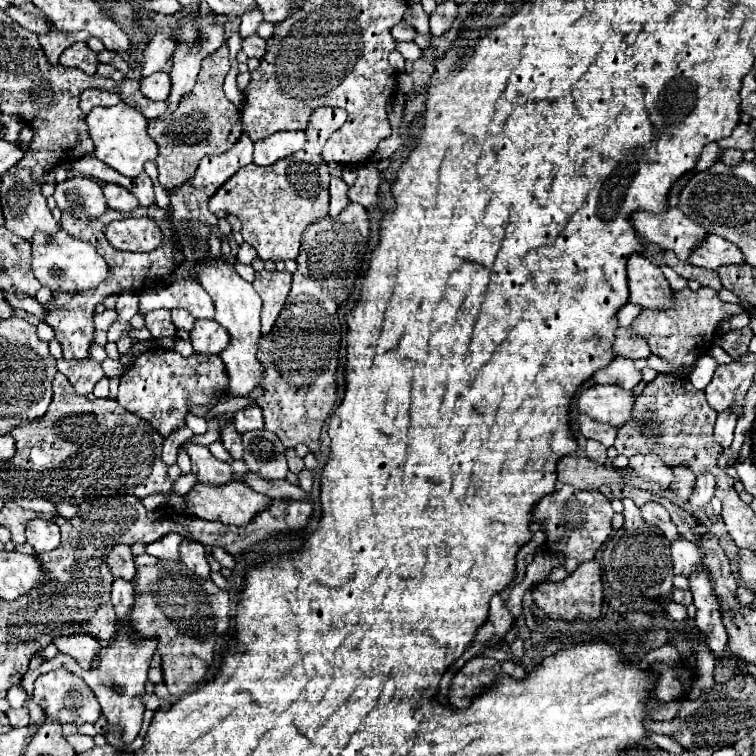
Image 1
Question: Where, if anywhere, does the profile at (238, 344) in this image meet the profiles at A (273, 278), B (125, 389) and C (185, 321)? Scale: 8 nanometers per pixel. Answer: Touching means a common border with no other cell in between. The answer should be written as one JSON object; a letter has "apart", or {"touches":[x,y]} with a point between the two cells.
{"A":{"touches":[261,306]},"B":{"touches":[226,372]},"C":"apart"}

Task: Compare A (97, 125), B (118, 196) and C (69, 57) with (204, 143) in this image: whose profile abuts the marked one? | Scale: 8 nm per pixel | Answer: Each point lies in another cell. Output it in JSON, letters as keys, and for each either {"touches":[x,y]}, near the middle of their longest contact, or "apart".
{"A":{"touches":[154,140]},"B":"apart","C":"apart"}

